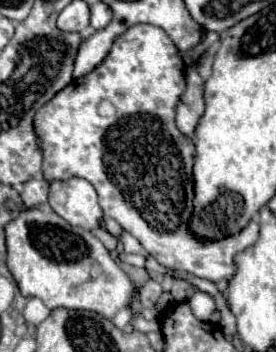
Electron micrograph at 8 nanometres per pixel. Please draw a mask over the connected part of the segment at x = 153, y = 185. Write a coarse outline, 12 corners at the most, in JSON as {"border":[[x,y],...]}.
{"border":[[133,25],[37,111],[47,181],[87,179],[163,267],[217,283],[259,223],[203,243],[185,63]]}

